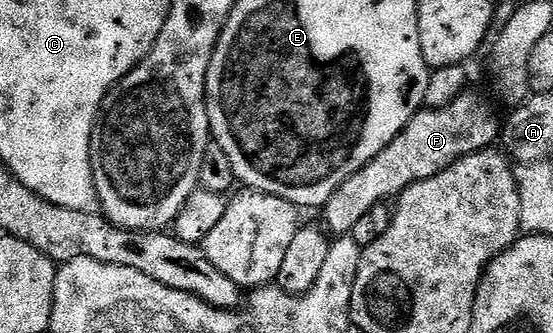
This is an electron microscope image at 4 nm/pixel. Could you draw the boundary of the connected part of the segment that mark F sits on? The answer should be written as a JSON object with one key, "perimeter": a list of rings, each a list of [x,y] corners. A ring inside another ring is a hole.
{"perimeter":[[[467,90],[455,102],[442,108],[422,107],[411,122],[367,166],[347,178],[323,205],[324,227],[333,234],[352,233],[355,222],[371,210],[371,206],[384,204],[405,192],[415,182],[435,178],[447,166],[459,162],[476,152],[492,149],[498,143],[503,127],[502,117],[493,109],[494,101],[473,90]]]}

